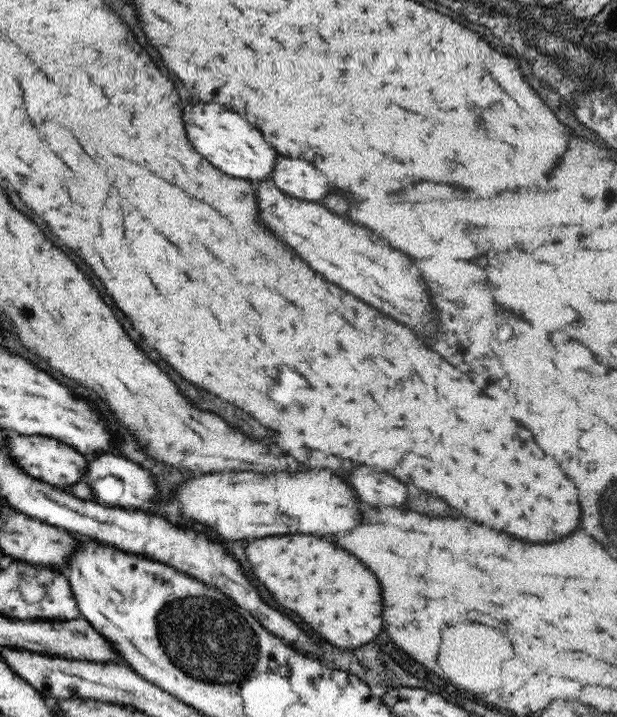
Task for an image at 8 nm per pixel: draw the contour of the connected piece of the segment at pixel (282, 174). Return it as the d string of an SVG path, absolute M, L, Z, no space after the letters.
M277 156L271 180L281 192L287 192L289 196L305 201L317 202L329 192L325 176L319 170L315 170L309 162L297 158L293 160Z

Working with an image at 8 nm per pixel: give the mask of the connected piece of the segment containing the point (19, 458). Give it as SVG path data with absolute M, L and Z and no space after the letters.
M15 431L7 434L7 456L27 476L43 481L45 484L59 490L67 490L67 485L71 488L73 483L83 479L85 465L87 465L86 456L57 439L41 435L22 435Z

